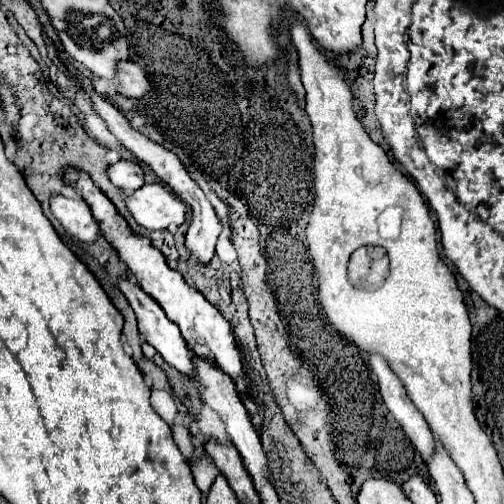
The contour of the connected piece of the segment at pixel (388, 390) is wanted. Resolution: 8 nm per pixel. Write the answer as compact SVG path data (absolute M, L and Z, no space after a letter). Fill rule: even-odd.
M370 355L370 365L372 365L374 373L378 375L380 393L382 393L382 399L384 399L388 411L400 423L400 427L404 429L408 439L414 443L414 447L422 455L424 463L428 463L428 459L434 455L434 435L428 427L426 419L408 399L404 385L400 383L400 379L392 373L388 363L380 355Z

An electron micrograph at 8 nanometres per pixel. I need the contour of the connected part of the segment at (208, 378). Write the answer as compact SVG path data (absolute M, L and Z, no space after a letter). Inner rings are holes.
M192 355L192 363L196 363L196 381L198 381L198 389L200 389L200 395L202 395L202 401L218 413L218 417L222 419L222 423L226 425L226 431L228 435L232 437L232 443L236 445L238 453L242 455L244 459L244 465L248 469L248 473L252 475L254 479L254 485L258 489L258 483L262 479L270 479L270 473L268 473L268 461L266 461L266 453L262 449L262 443L260 443L260 437L256 435L254 431L254 425L250 423L250 415L248 411L244 409L242 401L240 401L240 395L232 383L232 379L224 373L224 371L218 371L218 367L204 359L204 357L198 357L198 355Z

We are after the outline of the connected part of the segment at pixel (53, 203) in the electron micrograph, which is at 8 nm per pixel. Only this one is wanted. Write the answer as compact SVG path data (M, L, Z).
M54 195L50 199L50 211L60 221L64 231L82 243L94 243L98 237L98 223L94 221L88 205L82 199L68 199Z

